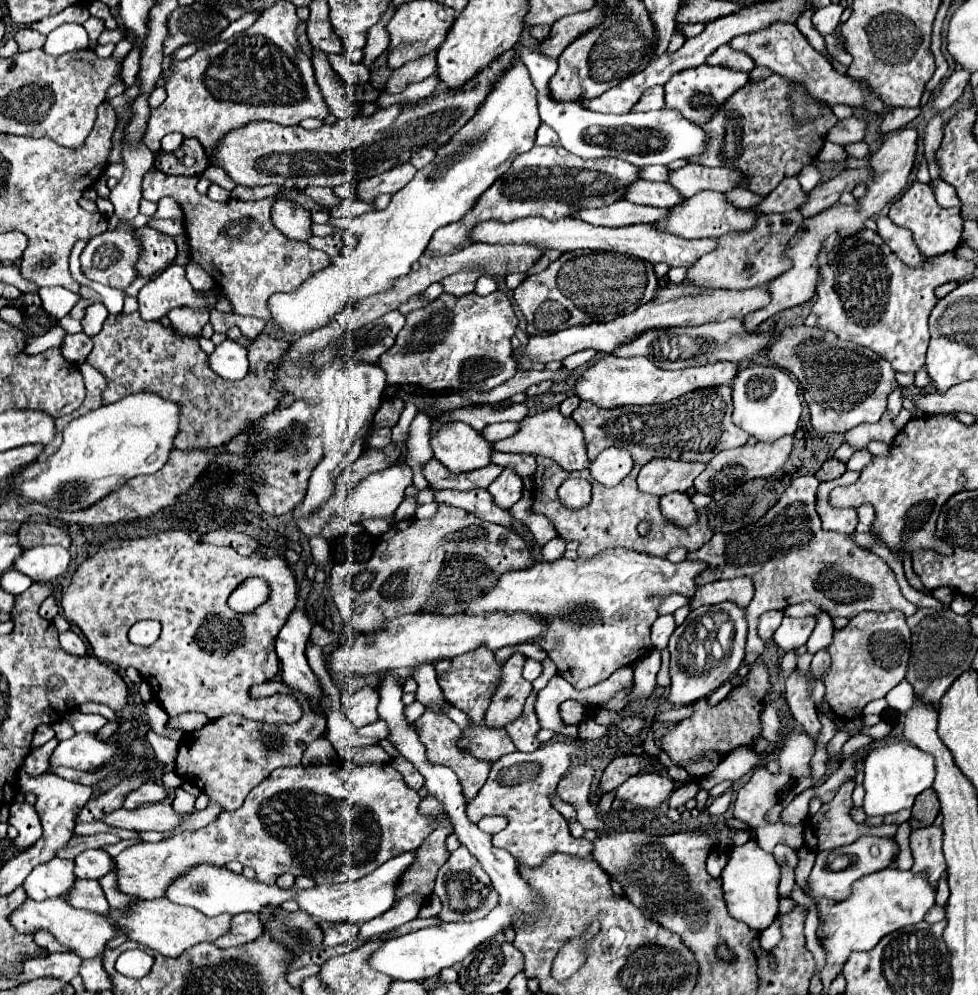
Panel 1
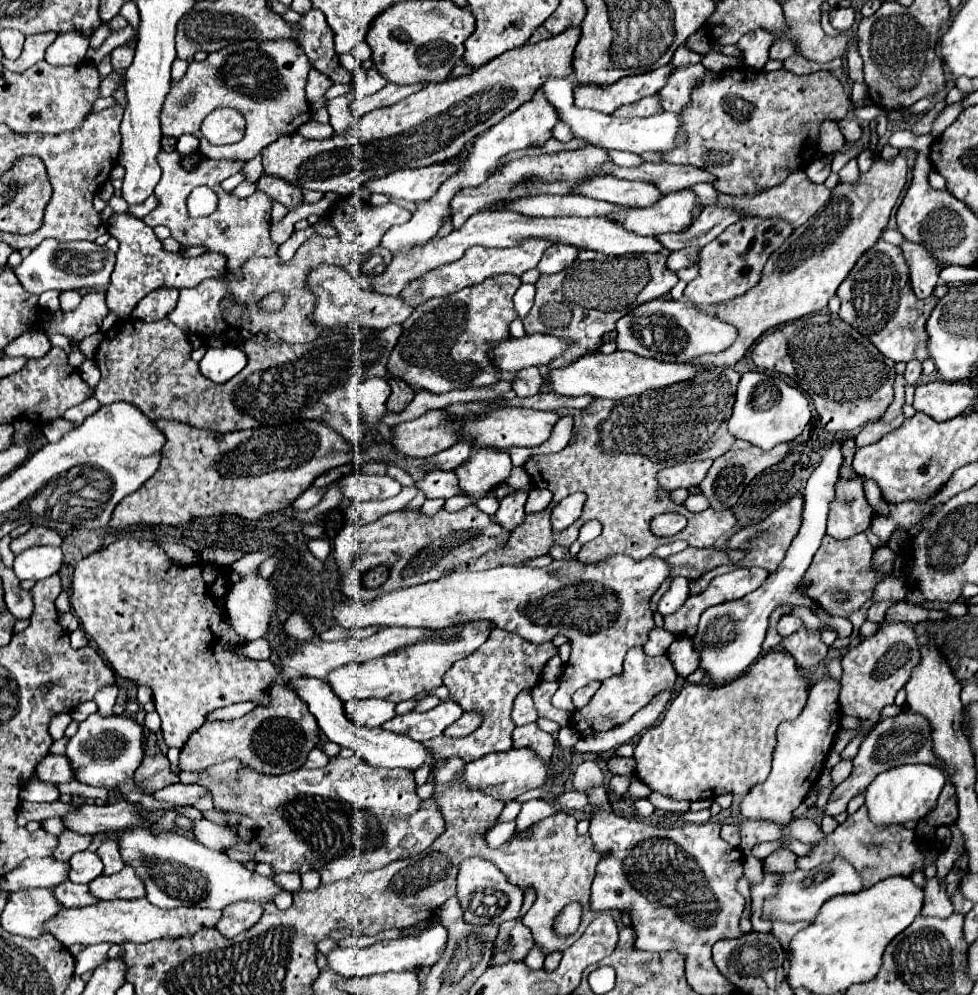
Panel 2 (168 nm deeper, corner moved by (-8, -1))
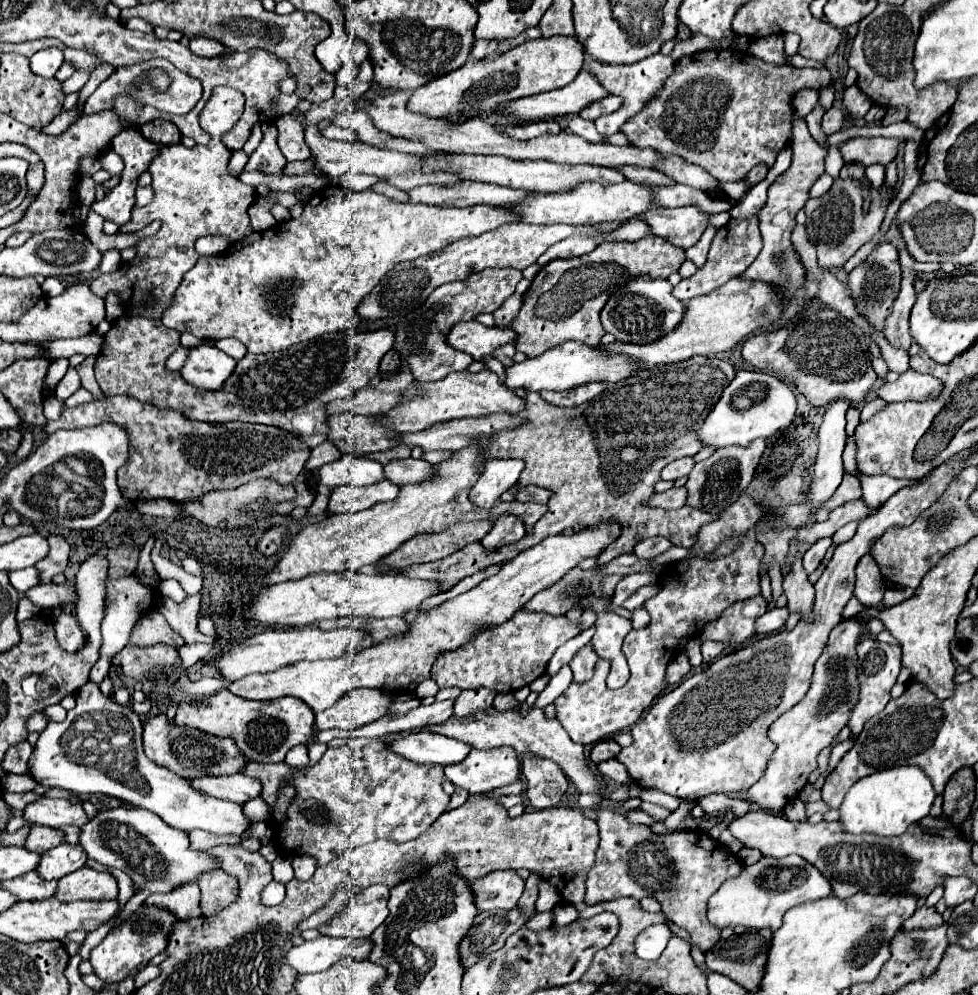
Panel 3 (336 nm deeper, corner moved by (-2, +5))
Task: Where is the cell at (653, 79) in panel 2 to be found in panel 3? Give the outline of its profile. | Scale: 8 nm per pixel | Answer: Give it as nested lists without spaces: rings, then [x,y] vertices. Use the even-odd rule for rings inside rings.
[[[581,70],[577,74],[577,78],[571,84],[567,84],[565,88],[557,88],[557,90],[543,92],[543,94],[537,94],[537,96],[527,96],[527,98],[521,98],[521,100],[511,100],[509,104],[501,106],[497,112],[503,114],[503,116],[507,116],[507,118],[521,120],[521,122],[533,122],[533,120],[543,120],[543,118],[577,114],[579,110],[583,110],[585,106],[589,106],[595,100],[601,100],[607,94],[609,92],[605,88],[601,88],[601,84],[597,84],[597,80],[587,70]]]

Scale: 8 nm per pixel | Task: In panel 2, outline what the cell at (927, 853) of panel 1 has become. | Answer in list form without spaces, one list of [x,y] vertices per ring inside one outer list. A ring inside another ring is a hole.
[[[937,876],[925,878],[925,906],[921,910],[921,916],[937,916],[947,918],[953,914],[953,904],[945,892],[947,884],[945,880],[939,880]]]

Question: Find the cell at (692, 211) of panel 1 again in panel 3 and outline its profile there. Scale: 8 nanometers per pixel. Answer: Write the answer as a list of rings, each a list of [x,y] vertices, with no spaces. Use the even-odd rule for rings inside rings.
[[[629,180],[621,184],[611,184],[605,188],[603,184],[597,182],[585,182],[579,184],[573,190],[567,192],[533,192],[521,208],[513,208],[513,212],[521,212],[525,216],[527,224],[597,224],[597,222],[607,222],[607,220],[627,220],[631,216],[643,214],[653,208],[651,202],[651,190],[639,184],[633,184]]]

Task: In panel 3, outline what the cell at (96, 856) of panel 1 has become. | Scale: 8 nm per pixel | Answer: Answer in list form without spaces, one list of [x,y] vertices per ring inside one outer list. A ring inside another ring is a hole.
[[[59,844],[41,854],[41,860],[39,860],[39,866],[35,868],[35,872],[43,880],[59,880],[61,876],[67,876],[73,870],[83,868],[85,862],[87,862],[87,856],[81,846]]]

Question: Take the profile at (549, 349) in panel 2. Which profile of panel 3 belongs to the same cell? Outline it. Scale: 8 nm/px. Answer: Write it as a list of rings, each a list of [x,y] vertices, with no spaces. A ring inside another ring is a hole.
[[[477,320],[471,322],[461,322],[453,326],[447,334],[445,340],[449,346],[467,352],[475,360],[481,360],[481,356],[491,354],[495,348],[515,342],[515,332],[513,330],[503,330],[503,328],[489,328],[479,324]]]

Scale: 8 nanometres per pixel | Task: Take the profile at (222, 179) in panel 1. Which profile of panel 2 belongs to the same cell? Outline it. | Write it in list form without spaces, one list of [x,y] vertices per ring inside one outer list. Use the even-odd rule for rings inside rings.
[[[261,154],[259,156],[255,156],[253,160],[249,160],[245,166],[243,166],[243,170],[241,170],[243,174],[245,174],[245,182],[251,182],[251,184],[255,184],[261,176],[263,176],[263,166],[261,166]]]

